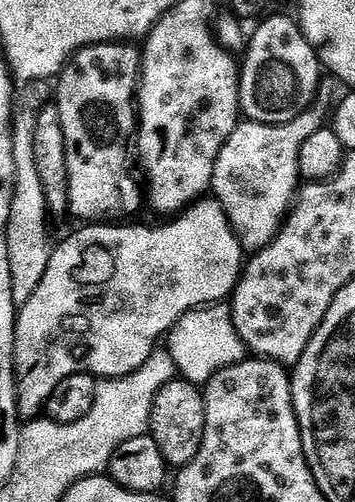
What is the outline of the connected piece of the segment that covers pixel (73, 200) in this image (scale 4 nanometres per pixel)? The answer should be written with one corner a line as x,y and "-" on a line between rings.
97,42
94,46
85,46
83,50
76,51
75,54
72,55
69,63
67,66
64,67
63,70
60,71
58,75
58,81
55,83
56,86
56,102
54,102
54,108
58,113
60,114
60,122
61,122
61,128
62,132
65,133
65,140
66,140
66,165
67,165
67,171
69,172
69,206
70,206
70,214
71,217
74,218
84,218
80,220
112,220
115,218
112,218
115,216
115,214
120,214
123,212
123,210
136,210
140,206
140,198
142,202
142,194
140,191
140,194
136,190
128,191
124,190
128,186
128,146
130,150
130,143
133,141
134,135
137,133
138,130
138,83
140,80
140,56
141,51
139,49
136,50
134,47
135,45
132,44
125,44
124,42

